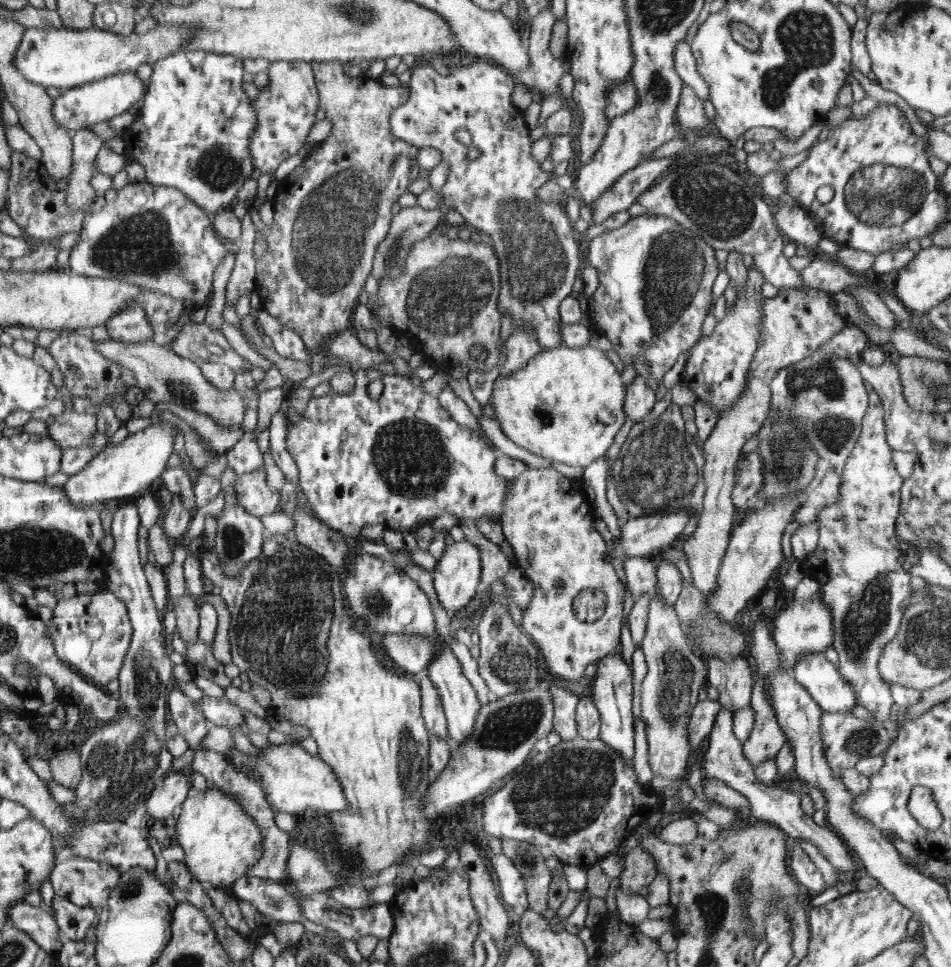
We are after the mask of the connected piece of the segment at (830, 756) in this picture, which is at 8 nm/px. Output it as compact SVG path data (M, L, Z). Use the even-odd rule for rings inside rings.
M851 712L824 713L820 719L822 751L834 777L842 778L842 769L856 768L860 759L882 755L890 746L892 735L882 726L882 722L872 722L856 718Z

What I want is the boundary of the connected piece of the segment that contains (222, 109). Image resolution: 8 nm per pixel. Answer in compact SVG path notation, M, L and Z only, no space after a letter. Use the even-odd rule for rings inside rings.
M188 50L188 52L172 53L167 57L158 60L153 64L152 77L150 78L148 93L143 98L143 107L136 115L134 122L130 126L130 140L132 140L132 148L128 148L127 152L136 162L140 162L140 166L146 172L146 182L154 184L154 186L166 186L176 190L183 191L192 202L197 203L201 208L214 214L218 210L225 209L226 206L236 202L240 187L250 179L252 170L254 170L255 160L252 159L251 142L255 136L256 128L259 128L259 116L254 110L254 102L250 106L250 98L242 92L242 58L236 58L232 54L216 54L216 52L208 50Z

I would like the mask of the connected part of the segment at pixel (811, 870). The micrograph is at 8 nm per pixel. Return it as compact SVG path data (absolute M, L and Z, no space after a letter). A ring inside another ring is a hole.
M802 847L792 848L789 860L789 870L798 883L804 886L805 891L811 895L811 897L817 897L822 891L825 890L826 884L822 873L818 871L818 868L812 863L812 860L808 857Z

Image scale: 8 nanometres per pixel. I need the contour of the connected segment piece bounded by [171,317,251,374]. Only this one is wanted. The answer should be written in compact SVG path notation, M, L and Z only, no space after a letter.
M193 317L182 326L171 343L172 350L182 358L199 365L202 363L225 364L234 371L250 370L244 358L226 341L224 334L208 326L205 322L196 323Z

